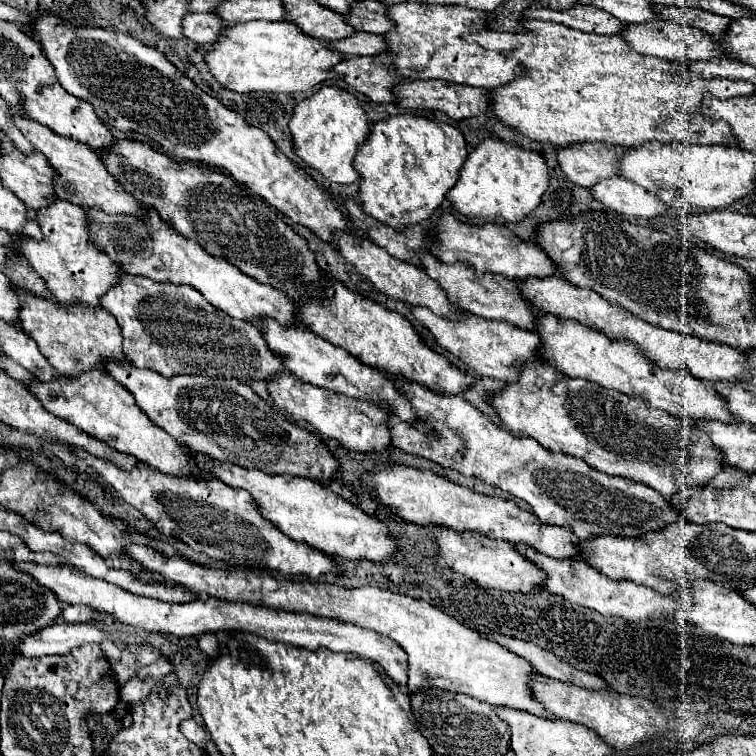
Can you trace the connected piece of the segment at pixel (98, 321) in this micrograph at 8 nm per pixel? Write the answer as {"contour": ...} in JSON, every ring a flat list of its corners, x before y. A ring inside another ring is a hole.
{"contour":[[13,286,13,290,17,292,21,304,17,326,37,342,39,350,57,372,79,376,81,372,87,372,91,368,101,368,99,364,103,360,127,360,121,350,123,336,117,320,103,308,93,308,81,302,61,304,57,300,31,294,21,286]]}

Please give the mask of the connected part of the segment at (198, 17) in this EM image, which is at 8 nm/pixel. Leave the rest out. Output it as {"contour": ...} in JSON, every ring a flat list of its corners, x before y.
{"contour":[[189,14,183,20,183,34,189,40,195,40,199,44,213,44,217,42,227,30,225,20,221,20,221,16,217,14]]}

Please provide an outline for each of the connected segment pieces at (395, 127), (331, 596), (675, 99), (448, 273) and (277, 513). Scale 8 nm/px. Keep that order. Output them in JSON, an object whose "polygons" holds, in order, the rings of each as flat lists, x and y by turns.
{"polygons":[[[399,114,373,124,371,136,355,156,361,174,359,200,363,210,379,222,401,230,407,224,429,220,445,194,457,184,467,158,467,142,451,124,437,124,425,116]],[[139,544,129,546,125,552,133,556,133,560,143,564,151,574,157,574,167,582,177,582,189,590,215,596,219,600,249,602,253,606,267,606,275,610,307,612,313,616,337,618,341,622,357,624,361,628,385,634,397,644,401,644,401,648,409,654,409,694,415,694,423,688,439,688,473,696,491,706,521,708,545,718,551,716,549,712,545,712,545,708,541,708,541,704,531,700,527,682,533,668,529,666,529,662,511,654,497,642,487,640,479,632,459,624,455,618,447,616,445,612,437,610,425,600,415,600,377,586,343,588,337,584,325,584,315,580,275,580,271,576,257,574,231,576,231,572,227,570,197,564,183,556,169,556]],[[527,20,529,32,477,32,475,36,467,36,481,44,483,48,497,48,507,56,515,56,527,70,533,70,529,76,521,76,507,86,491,90,491,112,511,128,521,130,525,136,537,142,551,142,555,146,567,148,573,144,585,142,605,142,625,148,639,148,647,142,683,142,689,146,737,146,737,136,729,132,729,124,725,120,711,120,701,112,703,96,713,94,719,99,736,96,753,96,755,86,745,80,727,80,727,78,711,78,703,80,687,72,677,62,661,60,655,56,643,56,629,48,621,36,597,36,585,34,563,24]],[[417,252,417,258,421,260,421,266,427,272,427,276,441,284,441,288,445,290,445,294,453,306,459,306,461,310,481,316,485,320,503,320,503,322,509,322,509,324,525,328,525,330,535,328,535,308,531,308,531,304,527,304,519,296,517,284,513,280,505,280,503,276,497,276,493,272,485,272,479,276,465,262,445,264,445,262,437,260,435,256,431,256,429,252]],[[197,454,197,468,201,468,201,472,211,472,215,478,229,484,231,488,247,490,253,502,257,504,261,516,269,520,273,526,277,526,291,540,307,542,309,546,325,554,337,554,355,560,367,558,373,562,381,562,389,556,395,556,397,560,401,560,403,556,401,552,397,552,397,546,389,538,389,530,381,522,369,518,357,506,351,506,331,490,321,488,311,478,271,476,261,470,241,468,231,462,217,462,203,454]]]}

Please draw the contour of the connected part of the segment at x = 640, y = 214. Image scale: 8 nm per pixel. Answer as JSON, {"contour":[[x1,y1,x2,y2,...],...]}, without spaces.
{"contour":[[621,176,601,180,591,190,597,200,601,200,605,206,609,206,611,210,615,210,617,214,623,214,623,216,649,220,649,218,669,214,669,210,671,210,653,192,649,192]]}

